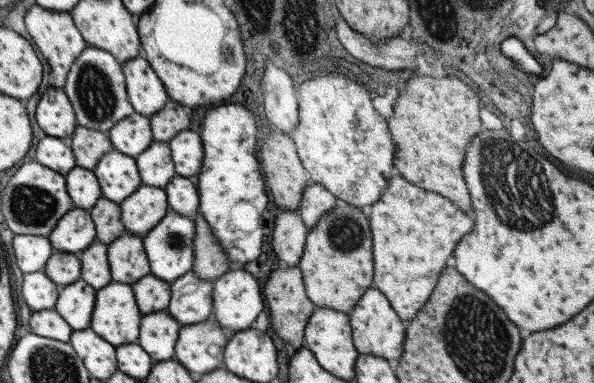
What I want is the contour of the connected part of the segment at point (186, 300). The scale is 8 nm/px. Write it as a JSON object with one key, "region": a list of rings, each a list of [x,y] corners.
{"region":[[[187,271],[169,285],[170,299],[164,310],[180,326],[200,323],[211,315],[212,283],[203,280]]]}

